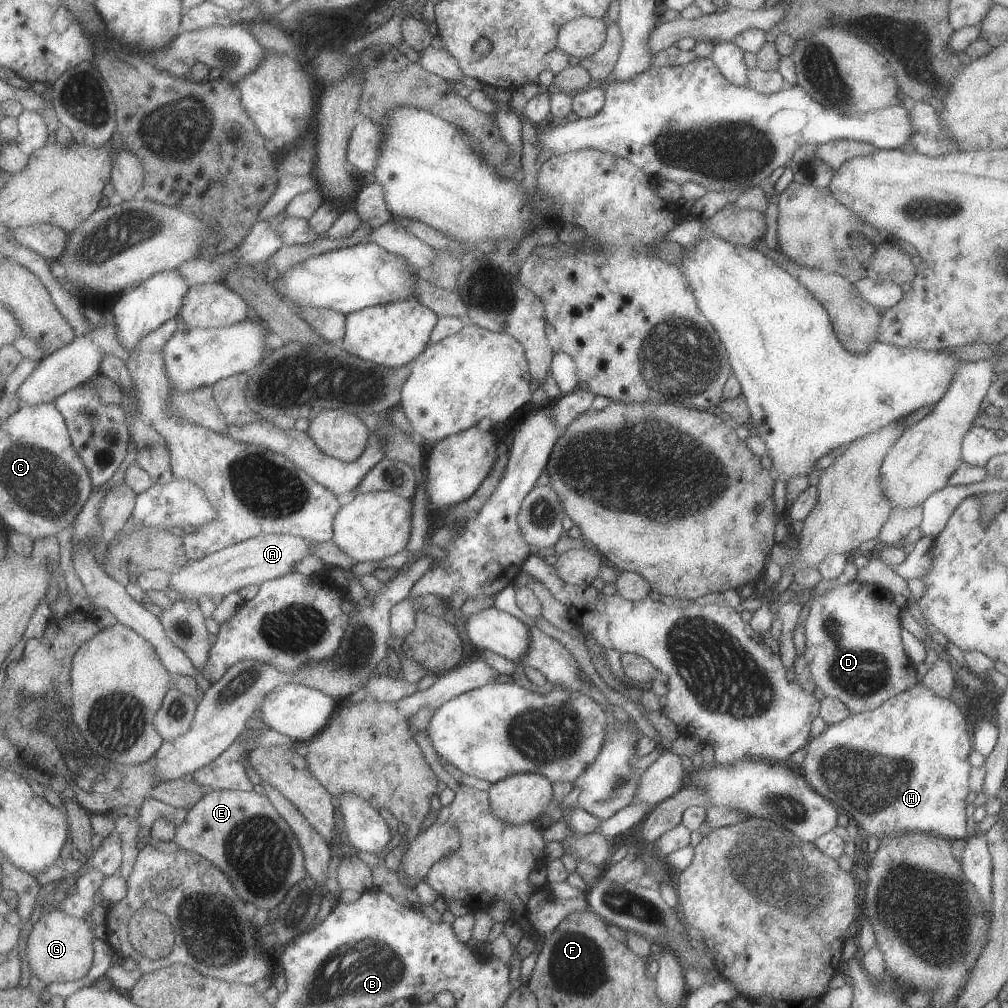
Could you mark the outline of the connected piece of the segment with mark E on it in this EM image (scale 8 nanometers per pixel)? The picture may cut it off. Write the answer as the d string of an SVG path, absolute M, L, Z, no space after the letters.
M215 790L193 806L187 814L187 820L176 831L172 842L188 852L201 854L221 868L233 884L237 884L237 894L245 903L255 904L257 909L273 910L281 906L289 890L308 876L305 854L301 842L289 822L277 811L273 802L263 794L254 791Z

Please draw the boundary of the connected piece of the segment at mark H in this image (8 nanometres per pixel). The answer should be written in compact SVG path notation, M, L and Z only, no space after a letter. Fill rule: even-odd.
M918 677L917 682L911 688L907 688L907 690L903 690L900 694L891 696L891 698L885 700L878 708L863 713L850 713L847 718L843 718L837 724L826 725L820 734L811 737L808 744L804 747L805 758L800 765L800 773L805 782L809 784L811 790L815 790L817 794L835 805L840 812L844 812L864 836L870 835L881 838L893 836L894 834L918 831L940 835L945 839L950 839L951 842L958 838L966 839L970 834L970 828L965 821L967 820L967 817L965 817L965 806L967 805L965 797L969 791L967 776L969 776L970 767L967 763L967 754L973 749L970 737L971 731L971 725L962 716L959 707L949 698L942 699L935 696L925 684L921 683L920 677Z

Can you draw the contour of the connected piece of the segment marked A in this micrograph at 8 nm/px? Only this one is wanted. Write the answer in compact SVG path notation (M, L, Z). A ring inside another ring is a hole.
M261 534L257 538L251 538L241 544L235 544L230 548L211 554L199 561L190 561L185 568L179 572L171 574L166 589L175 590L180 596L205 596L225 598L232 593L247 586L258 585L269 580L282 578L293 573L295 566L307 558L309 554L314 554L319 548L307 538L293 536L289 534Z

